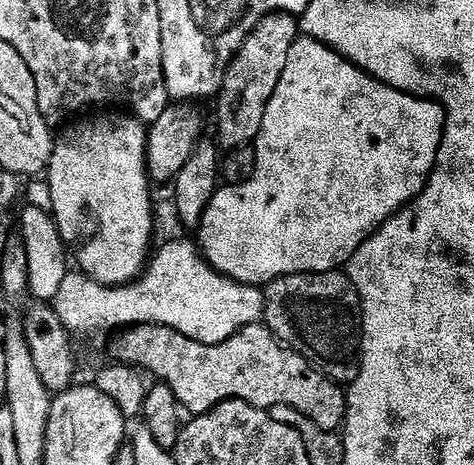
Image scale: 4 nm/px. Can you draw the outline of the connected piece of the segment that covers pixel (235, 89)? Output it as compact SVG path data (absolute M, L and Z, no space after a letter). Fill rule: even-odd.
M271 17L265 20L264 29L251 33L242 43L238 55L230 62L226 76L216 96L218 103L218 139L219 148L227 152L239 148L249 148L260 133L264 121L264 109L272 101L276 85L288 65L290 46L300 37L300 23L294 17Z

